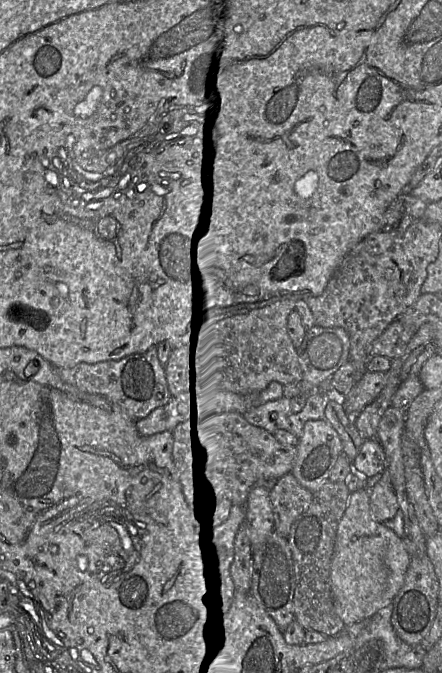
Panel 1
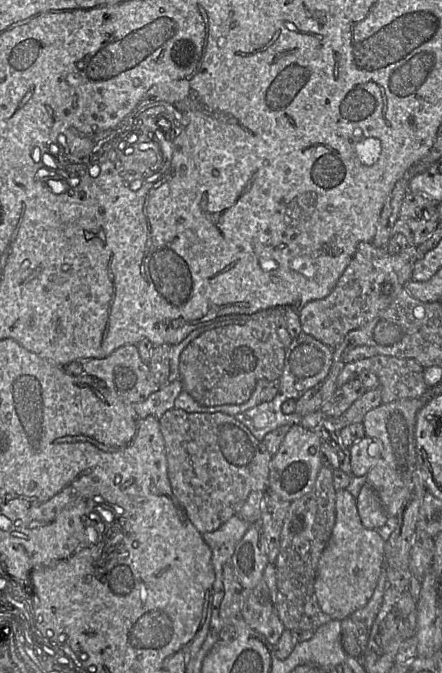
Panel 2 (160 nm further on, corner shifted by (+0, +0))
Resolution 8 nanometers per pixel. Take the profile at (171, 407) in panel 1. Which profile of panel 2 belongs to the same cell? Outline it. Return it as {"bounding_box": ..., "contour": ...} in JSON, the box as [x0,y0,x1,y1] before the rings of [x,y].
{"bounding_box":[131,378,183,419],"contour":[[[178,378],[174,382],[162,385],[143,402],[131,405],[142,418],[154,416],[160,419],[168,410],[174,408],[175,400],[183,390],[182,381]]]}

